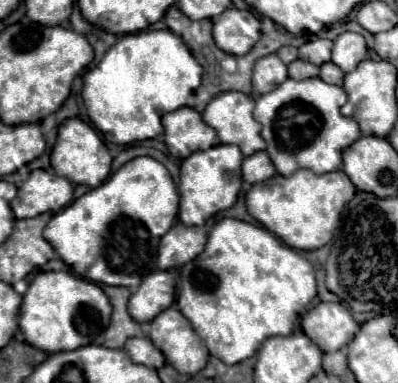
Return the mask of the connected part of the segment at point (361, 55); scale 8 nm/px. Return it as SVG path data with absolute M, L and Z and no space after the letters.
M341 33L335 39L331 61L339 69L343 69L345 73L351 73L363 59L367 59L367 45L359 33Z

